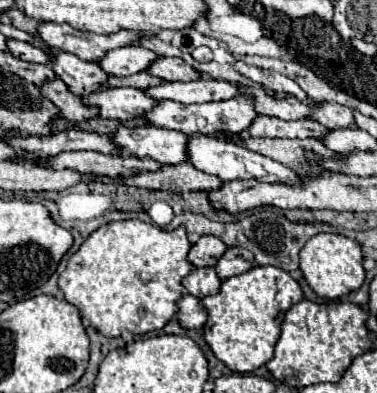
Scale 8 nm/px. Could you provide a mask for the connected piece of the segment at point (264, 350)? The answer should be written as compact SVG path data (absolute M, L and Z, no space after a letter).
M253 267L243 275L229 277L223 281L219 295L201 299L209 313L205 341L217 359L221 359L231 371L251 373L273 359L273 347L281 335L285 313L301 299L301 285L281 267Z

